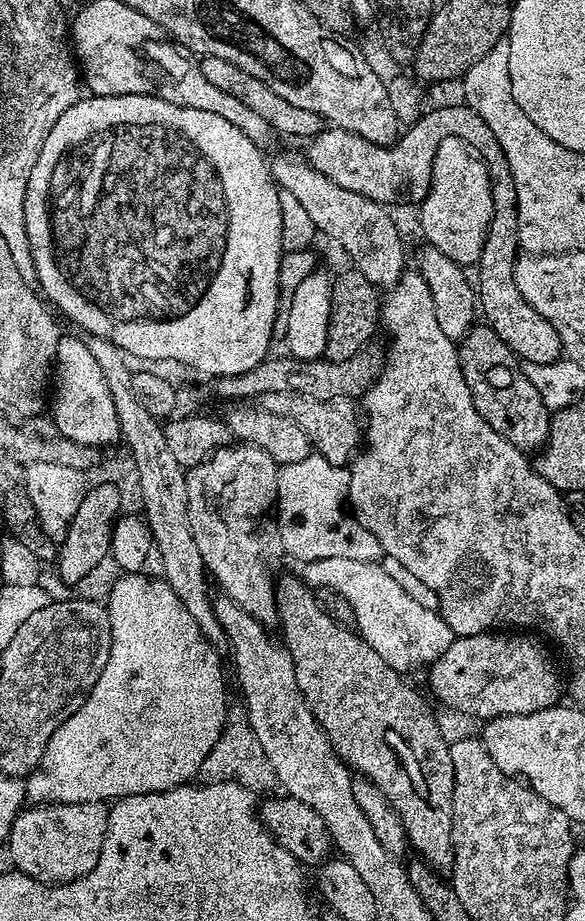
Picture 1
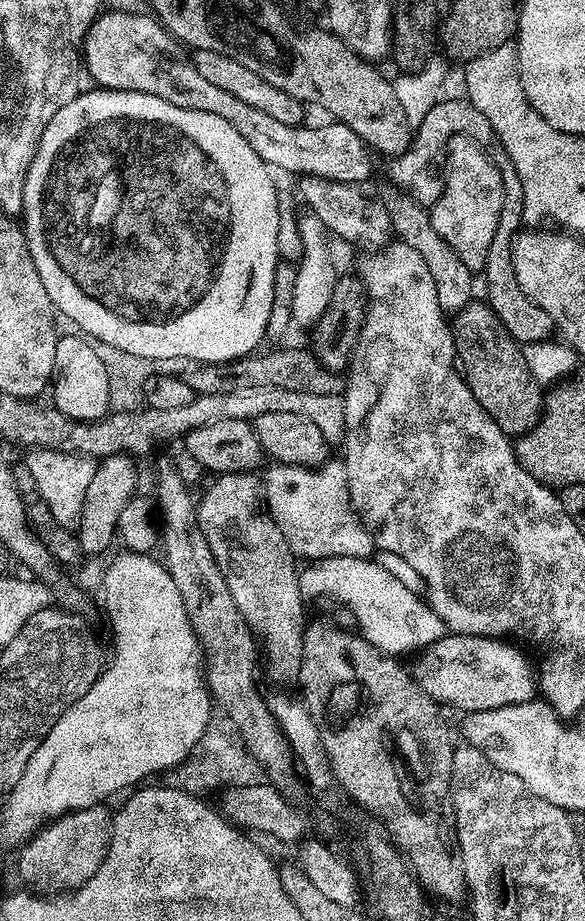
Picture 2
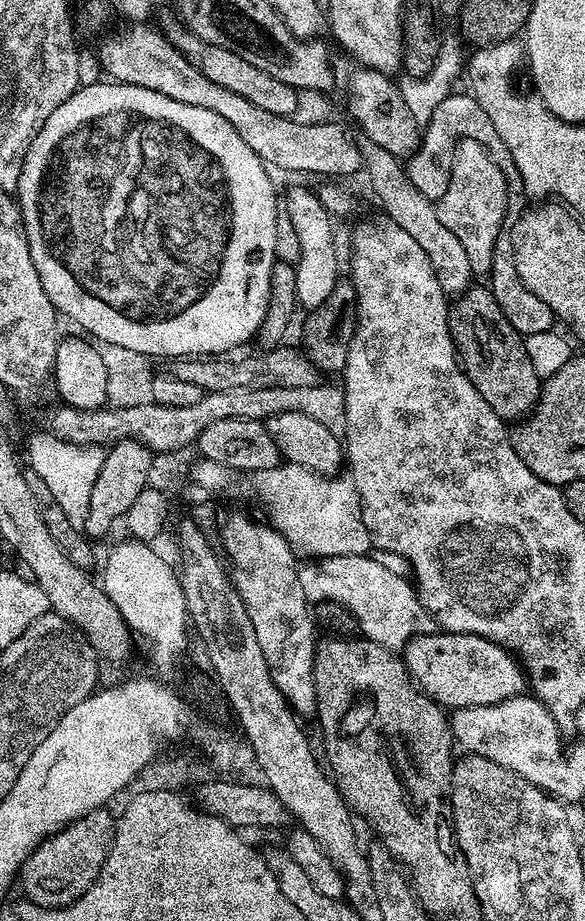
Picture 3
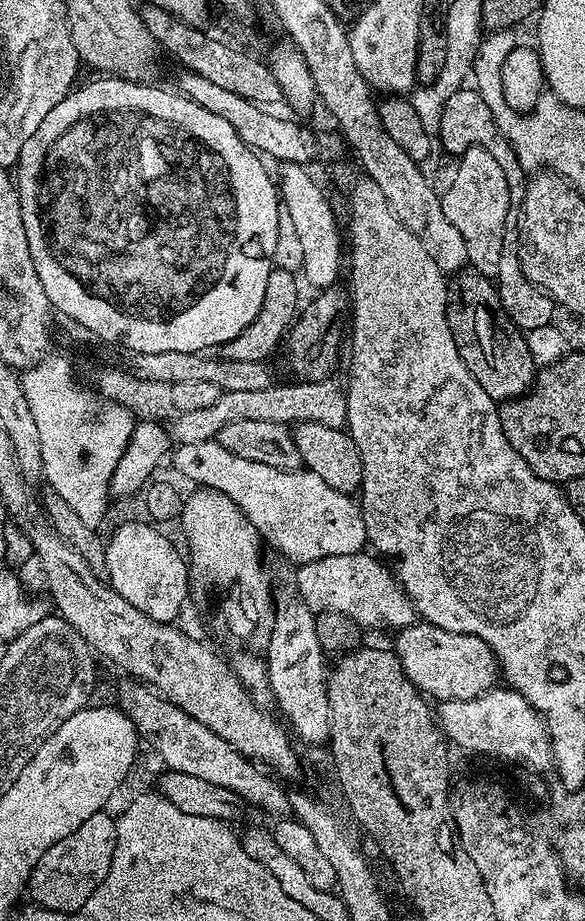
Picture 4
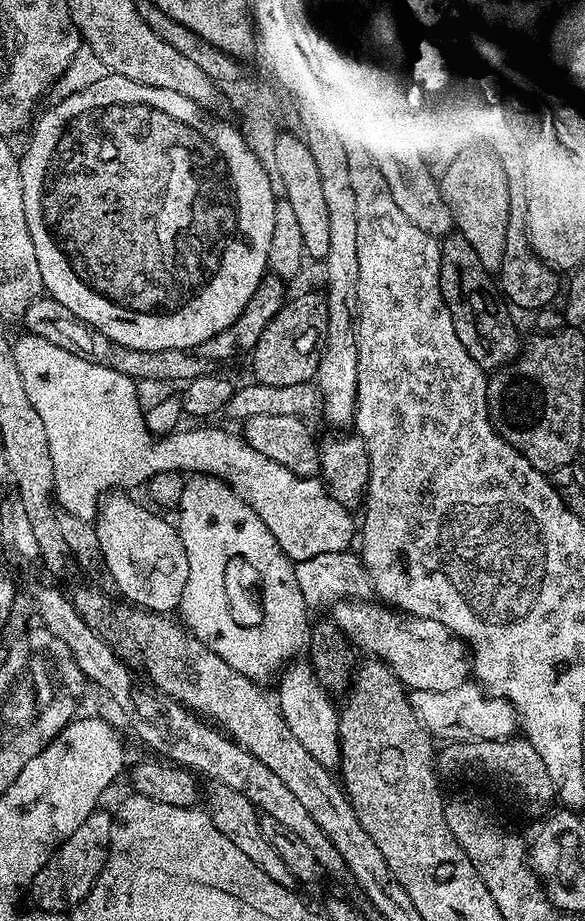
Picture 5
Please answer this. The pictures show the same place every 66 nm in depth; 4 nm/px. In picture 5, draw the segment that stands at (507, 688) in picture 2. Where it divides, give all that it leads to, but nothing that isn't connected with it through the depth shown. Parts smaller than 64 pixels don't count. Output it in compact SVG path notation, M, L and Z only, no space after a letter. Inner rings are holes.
M338 600L330 608L330 619L352 647L365 657L381 660L405 689L454 690L470 676L470 652L460 637L434 618L418 618L373 602Z

